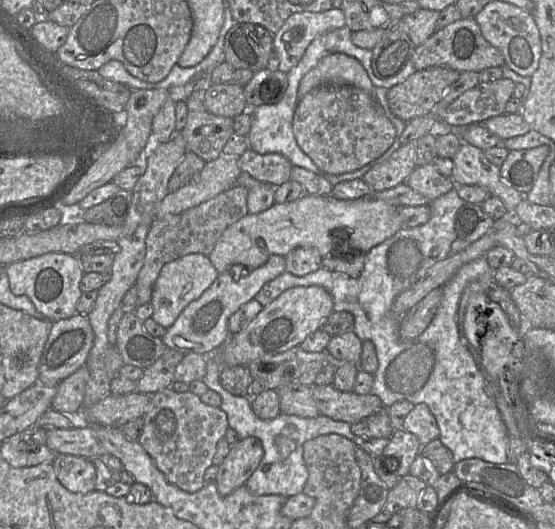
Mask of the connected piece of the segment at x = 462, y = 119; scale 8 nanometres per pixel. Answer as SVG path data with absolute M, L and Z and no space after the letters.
M504 77L492 82L486 82L486 83L480 82L475 87L461 94L447 107L440 107L440 103L439 103L439 106L437 108L437 114L435 116L440 121L446 122L450 125L471 125L473 123L484 123L485 125L485 121L487 119L506 113L505 107L507 102L510 100L510 98L513 95L514 86L515 86L515 82Z

